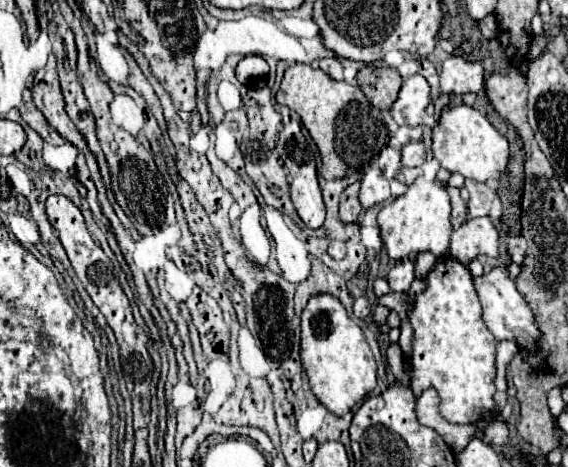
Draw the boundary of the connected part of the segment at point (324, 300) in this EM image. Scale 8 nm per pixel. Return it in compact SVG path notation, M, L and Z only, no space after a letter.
M329 293L313 295L301 315L301 361L315 397L335 415L347 415L351 407L377 387L377 363L361 327L347 315L341 301Z

